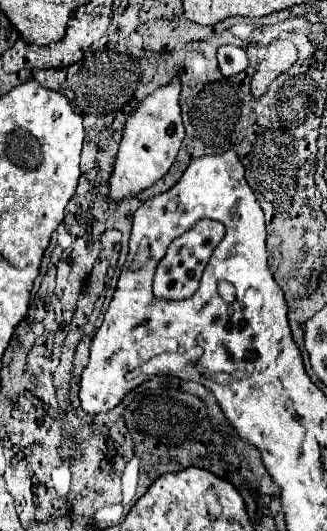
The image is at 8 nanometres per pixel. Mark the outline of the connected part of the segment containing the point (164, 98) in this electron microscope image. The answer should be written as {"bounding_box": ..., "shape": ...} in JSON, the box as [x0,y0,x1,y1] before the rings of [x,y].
{"bounding_box":[109,80,185,202],"shape":[[[173,80],[169,86],[163,86],[151,96],[147,96],[145,102],[141,102],[141,106],[137,106],[137,110],[129,116],[109,184],[111,188],[109,200],[121,202],[125,196],[139,194],[141,190],[149,188],[159,178],[163,178],[171,168],[171,164],[175,162],[177,150],[185,138],[179,94],[181,92],[175,92],[175,80]]]}

